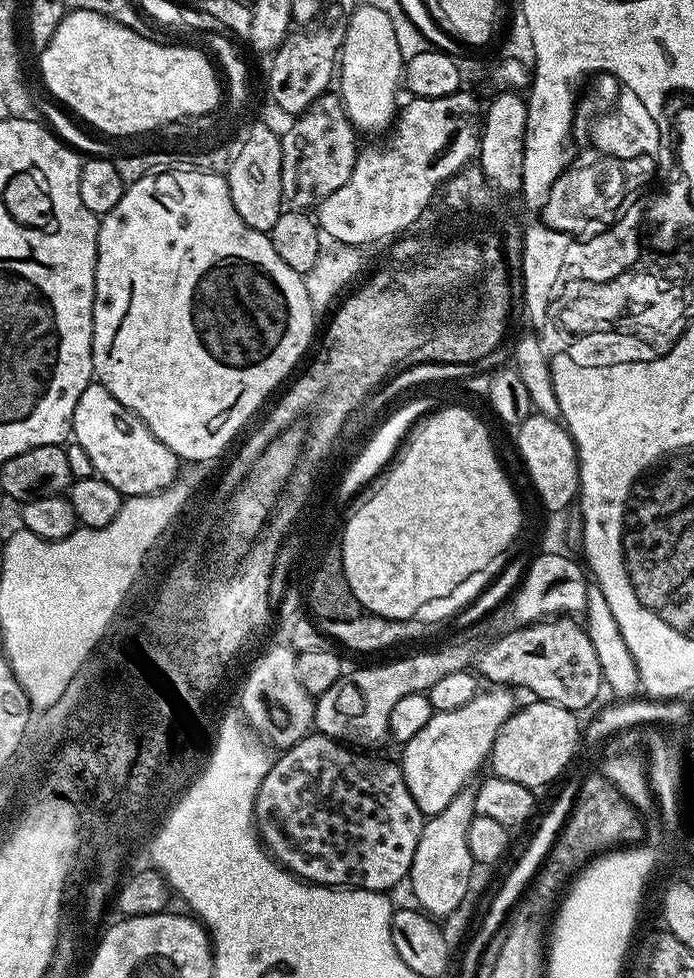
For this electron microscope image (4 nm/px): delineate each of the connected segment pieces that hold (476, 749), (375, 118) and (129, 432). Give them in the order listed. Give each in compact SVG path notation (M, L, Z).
M492 686L487 690L489 692L477 691L475 698L466 702L466 706L458 706L458 710L435 713L430 718L430 722L426 722L426 726L422 726L422 730L418 730L418 734L414 734L414 738L410 738L410 742L403 745L401 752L404 753L398 757L398 763L404 775L406 790L410 790L410 798L418 802L418 810L426 818L446 810L446 806L450 806L450 801L454 799L454 794L469 787L471 780L468 779L483 764L485 767L486 761L491 757L494 738L498 730L510 719L518 707L518 701L511 696L513 693L507 687Z
M361 3L348 20L348 33L345 36L345 42L339 52L338 59L338 82L340 80L338 95L344 102L344 109L352 119L352 124L361 133L380 132L384 127L385 131L393 123L398 112L396 91L401 91L402 88L402 73L405 63L406 61L398 50L390 14L375 9L372 5Z
M99 382L90 383L86 386L86 390L82 390L82 398L78 398L78 406L74 406L72 436L75 444L86 450L92 463L93 473L110 482L110 486L114 486L114 490L118 490L125 498L152 496L156 492L172 487L178 479L176 471L182 467L180 457L149 430L146 422L142 422L129 408L122 406L122 402L118 402L118 398L114 398L114 394L110 394L110 390L103 388Z

